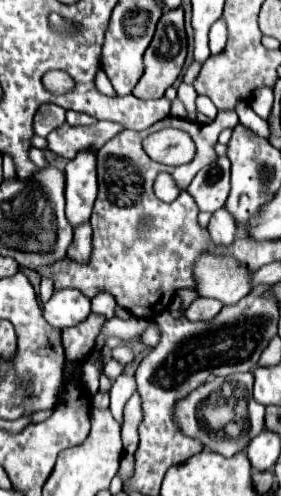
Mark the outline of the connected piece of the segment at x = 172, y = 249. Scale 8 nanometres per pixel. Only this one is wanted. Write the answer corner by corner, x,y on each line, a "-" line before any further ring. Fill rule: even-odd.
220,110
216,120
212,120
210,124
198,124
198,122
166,116
164,120
156,122
148,130
140,130
140,132
122,130
118,136
108,140
108,144
102,146
98,154
100,192
92,212
94,238
92,238
90,260
86,264
72,264
68,258
62,258
50,264
50,268
38,268
36,272
42,278
52,278
54,288
78,288
88,298
94,298
98,292
108,292
116,298
116,302
122,308
126,308
130,314
138,318
154,318
164,310
168,310
176,290
194,288
192,268
200,252
218,250
218,244
210,240
208,230
198,224
200,210
194,204
194,198
186,192
186,186
202,166
208,166
210,162
216,160
214,144
218,142
218,134
224,128
234,128
236,122
238,118
234,110
-
170,126
188,132
196,144
194,160
190,160
184,166
156,164
142,148
142,140
148,134
-
116,160
124,160
128,164
118,168
118,172
134,174
134,176
116,176
-
162,170
172,174
178,186
182,188
182,194
170,204
158,200
152,190
152,182
156,174
-
146,214
152,216
152,228
142,232
140,218

